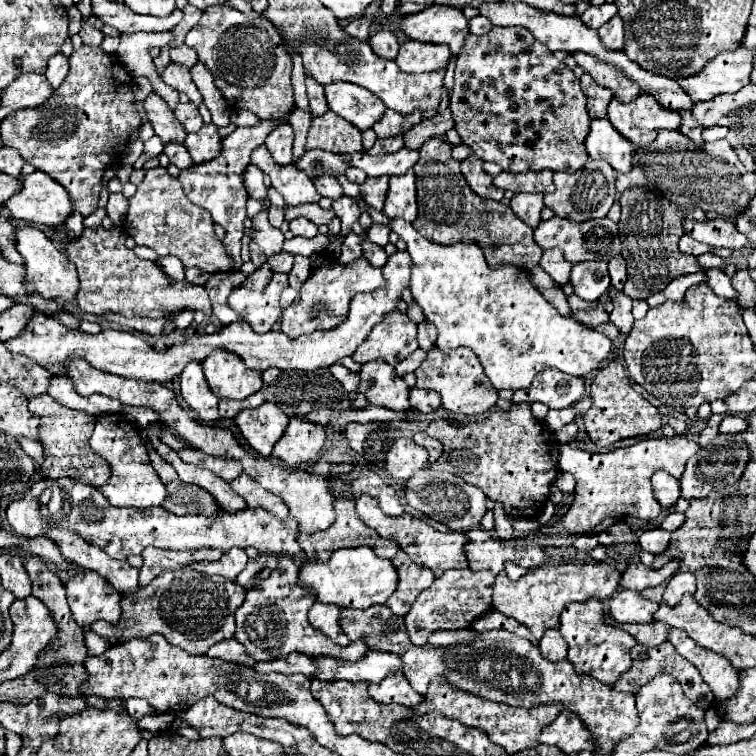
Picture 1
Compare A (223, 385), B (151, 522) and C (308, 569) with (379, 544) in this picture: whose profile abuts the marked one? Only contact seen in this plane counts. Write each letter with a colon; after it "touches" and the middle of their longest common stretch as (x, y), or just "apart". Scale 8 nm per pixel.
A: apart
B: touches (301, 547)
C: touches (350, 547)

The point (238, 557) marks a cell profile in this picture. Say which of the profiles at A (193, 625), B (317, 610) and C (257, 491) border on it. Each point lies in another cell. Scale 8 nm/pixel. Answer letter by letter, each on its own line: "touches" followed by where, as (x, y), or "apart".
A: touches (220, 575)
B: apart
C: apart

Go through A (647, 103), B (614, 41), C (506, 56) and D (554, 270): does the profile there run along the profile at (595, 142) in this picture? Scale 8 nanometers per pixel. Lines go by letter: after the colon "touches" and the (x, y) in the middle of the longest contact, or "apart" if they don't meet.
A: touches (621, 133)
B: apart
C: touches (586, 139)
D: apart

